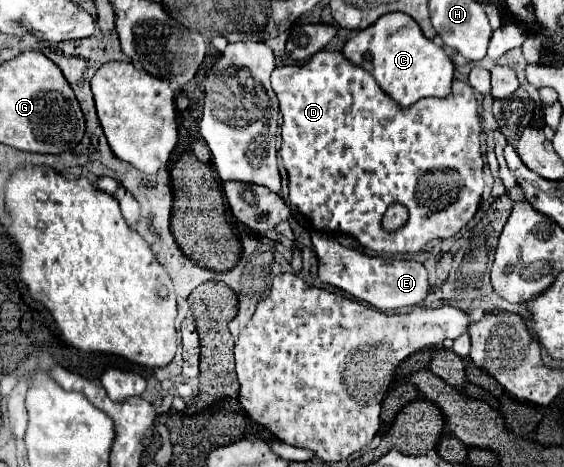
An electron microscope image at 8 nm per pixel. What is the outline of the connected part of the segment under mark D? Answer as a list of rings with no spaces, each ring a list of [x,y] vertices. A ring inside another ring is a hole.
[[[321,50],[321,52],[313,54],[307,62],[275,68],[273,74],[271,74],[271,84],[273,84],[273,90],[279,98],[279,112],[283,116],[281,158],[283,158],[283,166],[287,170],[287,176],[289,176],[289,202],[291,202],[291,206],[297,208],[297,212],[309,222],[309,226],[313,230],[333,234],[333,236],[341,236],[341,234],[351,236],[359,244],[363,244],[367,250],[375,250],[380,255],[394,257],[398,254],[409,255],[421,252],[425,248],[425,244],[435,240],[435,238],[451,238],[477,212],[479,200],[483,196],[483,158],[481,158],[481,144],[479,144],[481,120],[479,120],[479,114],[477,114],[479,106],[477,106],[477,100],[475,100],[475,92],[467,82],[455,80],[453,82],[453,92],[447,98],[423,98],[423,100],[415,102],[409,108],[401,108],[391,98],[387,98],[387,94],[381,94],[375,78],[369,72],[365,72],[363,68],[351,66],[345,58],[341,58],[341,52]],[[393,202],[399,202],[399,204],[407,206],[409,220],[401,230],[389,233],[383,230],[381,218],[383,218],[387,206],[393,204]]]

